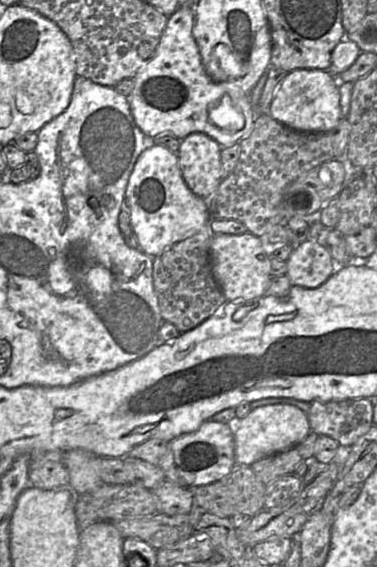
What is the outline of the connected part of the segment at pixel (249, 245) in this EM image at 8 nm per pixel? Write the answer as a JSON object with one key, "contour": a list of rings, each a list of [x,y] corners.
{"contour":[[[252,233],[242,235],[215,234],[211,243],[211,268],[226,299],[250,302],[267,293],[271,280],[271,263],[267,245]]]}

